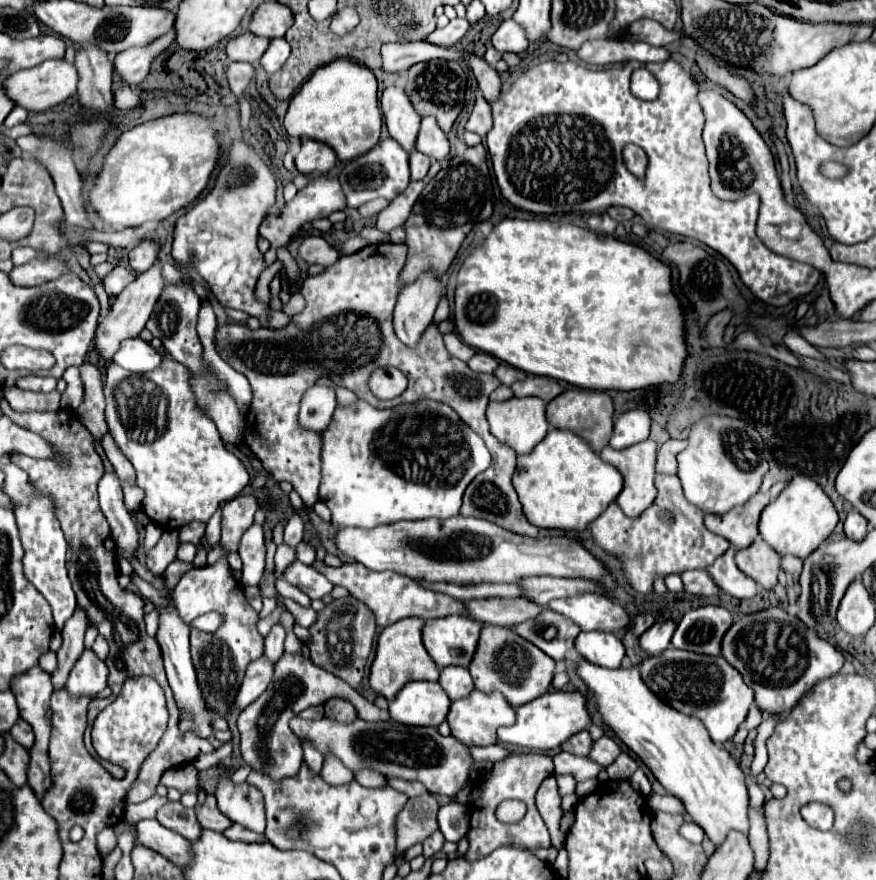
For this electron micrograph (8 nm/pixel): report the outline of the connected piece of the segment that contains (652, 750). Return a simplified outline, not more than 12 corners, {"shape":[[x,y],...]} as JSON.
{"shape":[[578,663],[616,735],[720,847],[746,775],[638,667]]}

